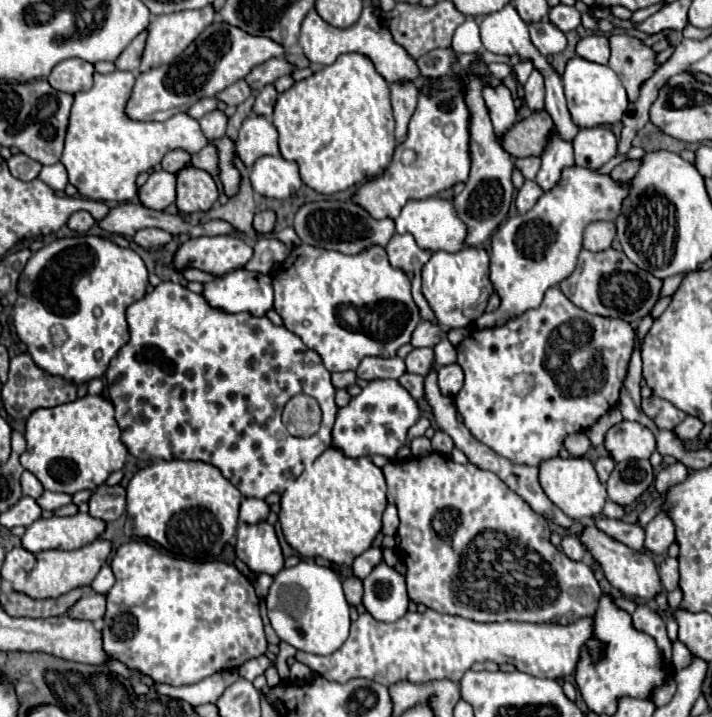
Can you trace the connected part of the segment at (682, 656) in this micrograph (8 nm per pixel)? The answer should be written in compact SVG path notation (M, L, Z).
M676 642L676 644L674 644L674 656L672 656L672 666L674 666L674 670L678 672L678 670L686 668L686 666L690 664L690 660L692 660L692 654L688 648L682 646L682 642Z

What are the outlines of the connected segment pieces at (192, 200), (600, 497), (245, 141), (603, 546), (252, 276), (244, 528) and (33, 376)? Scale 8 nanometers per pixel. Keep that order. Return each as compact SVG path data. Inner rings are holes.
M188 166L180 170L176 176L178 176L176 206L180 212L184 214L200 210L206 212L214 206L214 202L218 200L218 186L208 172Z
M560 456L550 458L548 462L540 464L540 484L548 498L570 518L574 520L584 520L584 518L594 518L602 514L604 502L606 502L606 490L604 484L598 480L596 470L588 458L566 458L562 460Z
M248 116L240 128L236 150L242 162L250 168L260 156L278 156L278 132L270 120L264 116Z
M588 524L584 528L584 534L580 536L580 542L586 546L586 550L600 562L604 576L608 578L608 582L618 588L626 598L642 598L646 600L650 606L656 604L656 596L664 590L660 576L658 576L658 568L652 560L650 554L646 552L638 552L632 550L628 546L624 546L622 542L616 542L614 538L608 538L604 532L596 530L594 524Z
M244 268L206 282L202 296L208 306L220 308L226 314L248 312L256 318L266 316L274 304L272 278Z
M266 520L258 524L242 522L236 538L236 554L252 572L276 576L284 568L284 556L276 532Z
M18 354L10 360L8 382L2 386L2 402L4 402L4 410L8 412L8 416L26 420L38 408L54 408L54 406L60 406L72 400L76 400L76 386L68 384L62 378L44 374L44 370L40 370L28 354Z

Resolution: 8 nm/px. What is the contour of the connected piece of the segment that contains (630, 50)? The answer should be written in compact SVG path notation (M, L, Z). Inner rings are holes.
M612 34L610 48L612 48L612 56L608 66L622 80L628 92L628 100L634 102L638 98L642 82L646 82L658 70L658 64L654 60L656 54L652 52L652 48L644 46L640 40L628 34L622 36Z

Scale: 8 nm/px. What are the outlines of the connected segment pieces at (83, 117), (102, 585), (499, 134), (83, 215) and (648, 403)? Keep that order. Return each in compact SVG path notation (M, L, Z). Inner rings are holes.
M114 70L112 74L94 74L94 86L90 90L84 92L76 92L74 94L74 104L72 104L72 112L70 112L70 124L68 124L68 132L66 132L66 144L64 144L64 152L62 152L62 164L68 170L68 178L70 184L74 184L78 188L78 192L86 198L92 200L100 200L100 202L130 202L136 194L136 178L142 172L148 172L150 168L154 168L154 162L160 164L164 154L176 148L188 150L190 154L200 152L208 140L204 138L204 134L200 134L200 126L198 122L184 114L176 114L166 122L138 122L138 120L130 120L126 110L126 102L130 100L130 92L134 88L134 74L132 72L122 72L122 70ZM140 160L140 168L126 168L132 162Z
M104 564L104 566L100 568L100 572L98 572L98 576L96 576L94 582L92 582L92 590L98 592L98 594L106 594L112 586L114 586L114 574L112 574L110 566Z
M498 84L496 88L490 88L490 86L484 88L484 100L486 100L486 106L490 110L490 120L492 120L492 126L494 126L494 134L502 142L504 134L516 122L514 98L504 84Z
M76 212L76 214L70 216L68 226L70 226L72 230L76 230L76 232L86 232L86 230L90 230L90 226L92 226L94 222L96 222L96 220L90 216L90 212Z
M658 396L644 398L642 400L642 410L662 430L674 430L686 418L686 414L682 410L678 410L674 404L670 404L664 398L658 398Z

